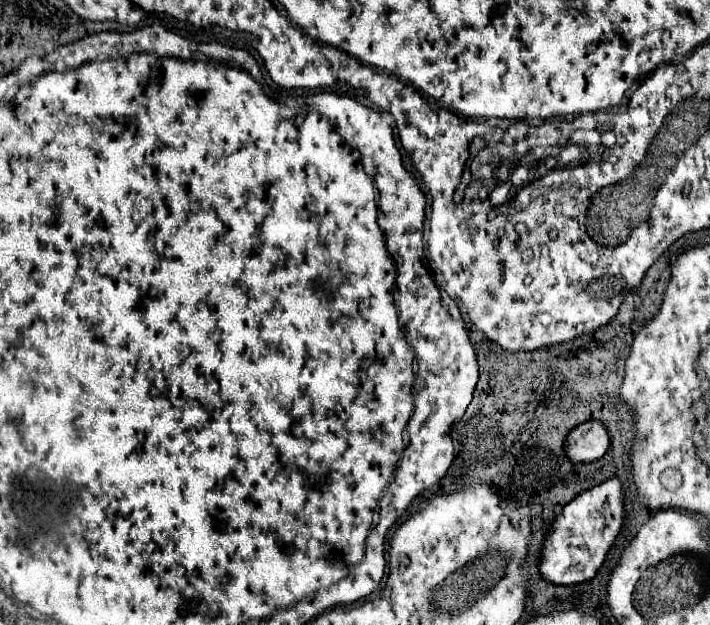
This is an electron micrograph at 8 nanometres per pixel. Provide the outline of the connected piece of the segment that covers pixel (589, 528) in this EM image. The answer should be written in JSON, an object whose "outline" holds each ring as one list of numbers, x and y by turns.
{"outline":[[618,478,606,480,582,494,578,494,554,518,542,544,542,560,538,564,540,576,552,584,578,584,594,578,602,566,610,544,618,536,624,522,622,484]]}

